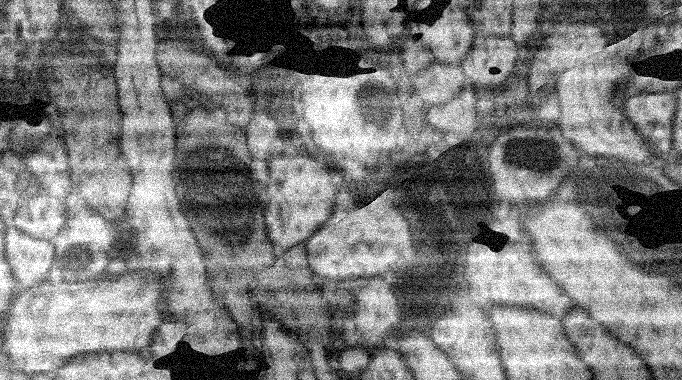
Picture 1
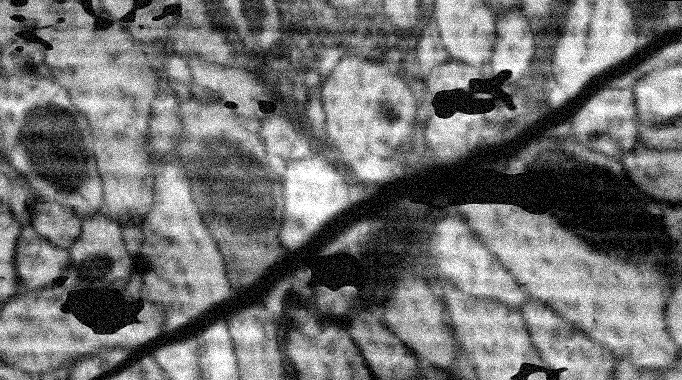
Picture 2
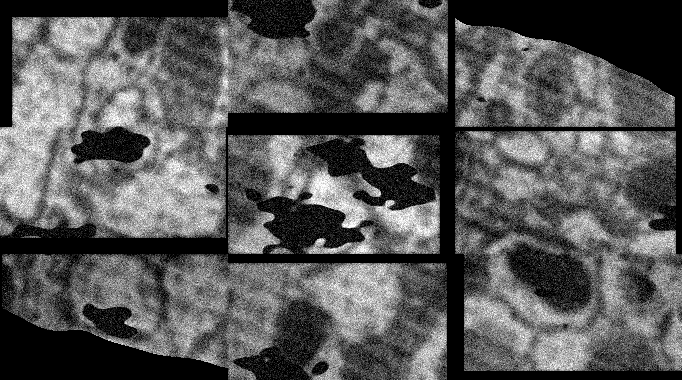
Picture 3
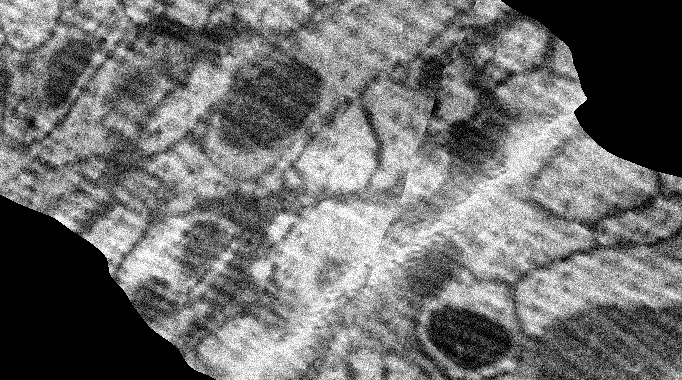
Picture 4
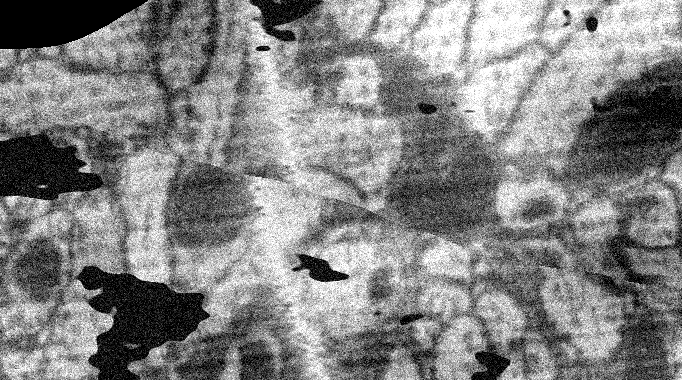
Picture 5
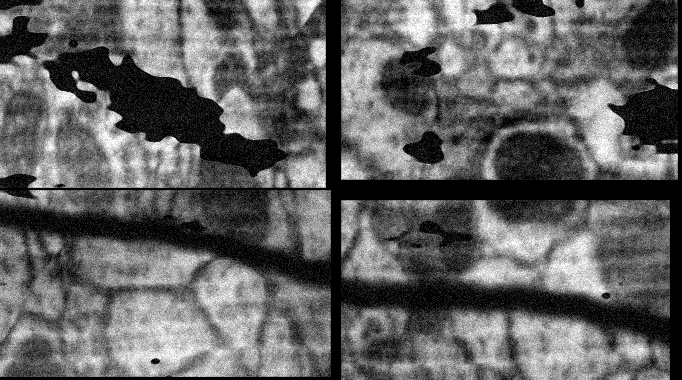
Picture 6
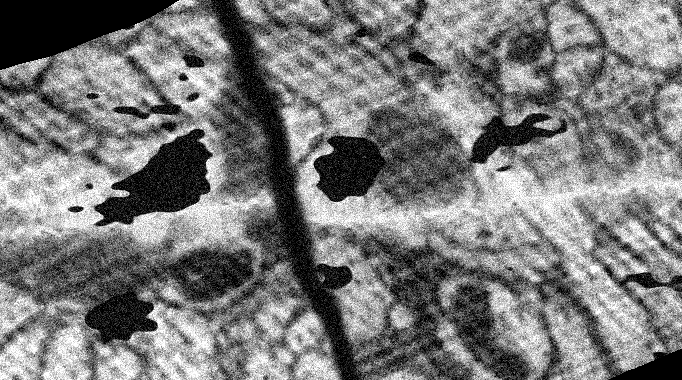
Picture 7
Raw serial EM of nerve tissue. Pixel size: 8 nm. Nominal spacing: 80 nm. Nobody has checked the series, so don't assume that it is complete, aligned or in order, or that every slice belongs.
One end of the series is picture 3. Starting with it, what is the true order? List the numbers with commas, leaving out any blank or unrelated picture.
3, 6, 4, 7, 1, 5, 2

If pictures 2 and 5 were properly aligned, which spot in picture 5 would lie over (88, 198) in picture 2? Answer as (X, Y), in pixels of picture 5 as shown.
(60, 216)

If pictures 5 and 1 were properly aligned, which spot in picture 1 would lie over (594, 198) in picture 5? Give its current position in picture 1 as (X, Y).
(586, 154)

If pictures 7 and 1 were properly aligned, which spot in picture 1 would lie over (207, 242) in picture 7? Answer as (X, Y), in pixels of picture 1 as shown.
(531, 187)

